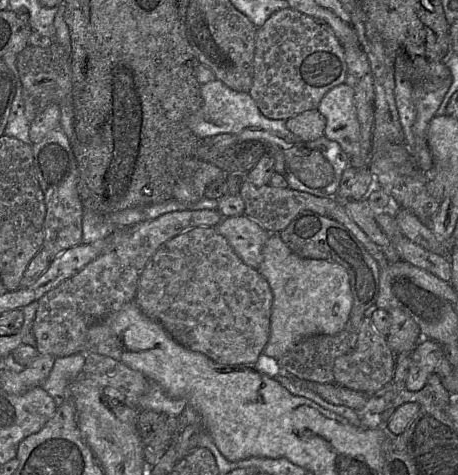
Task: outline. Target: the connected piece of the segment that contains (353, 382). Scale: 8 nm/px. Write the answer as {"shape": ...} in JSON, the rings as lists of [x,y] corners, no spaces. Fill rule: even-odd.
{"shape":[[[376,307],[368,308],[365,312],[355,348],[334,362],[335,384],[367,395],[372,395],[386,384],[393,381],[395,371],[395,353],[391,350],[386,337],[379,334],[373,327],[371,314]]]}

